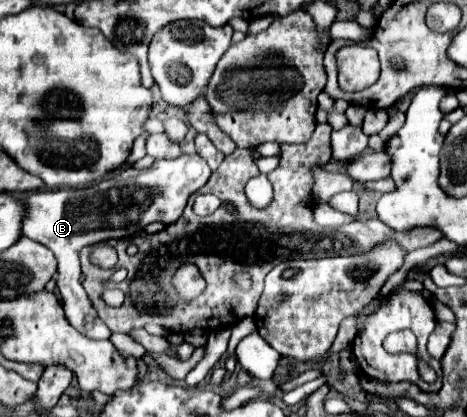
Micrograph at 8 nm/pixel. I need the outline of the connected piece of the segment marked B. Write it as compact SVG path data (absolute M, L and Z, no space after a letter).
M182 154L176 160L154 162L146 174L134 170L132 166L124 166L124 170L114 178L106 178L94 186L36 192L24 200L24 236L44 244L54 252L58 260L58 290L62 296L62 306L78 332L84 332L94 340L108 340L112 334L108 326L98 318L80 284L78 252L88 244L132 236L152 222L176 222L182 216L188 198L208 182L210 174L212 170L198 154Z

